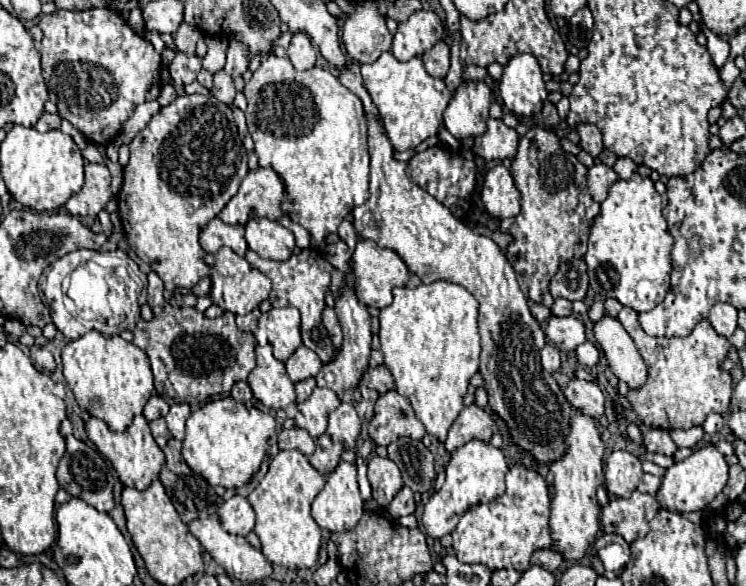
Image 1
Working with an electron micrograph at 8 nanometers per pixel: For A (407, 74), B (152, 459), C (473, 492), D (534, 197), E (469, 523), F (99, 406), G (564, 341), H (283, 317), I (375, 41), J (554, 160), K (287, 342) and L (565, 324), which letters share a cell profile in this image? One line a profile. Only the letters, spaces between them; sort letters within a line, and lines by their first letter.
A
B
C
D J
E
F
G L
H K
I

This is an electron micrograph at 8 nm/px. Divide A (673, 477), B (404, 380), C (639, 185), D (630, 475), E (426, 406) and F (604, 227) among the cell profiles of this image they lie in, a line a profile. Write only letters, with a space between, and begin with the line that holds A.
A
B E
C F
D

